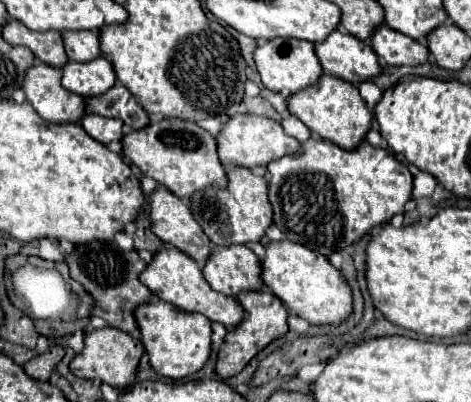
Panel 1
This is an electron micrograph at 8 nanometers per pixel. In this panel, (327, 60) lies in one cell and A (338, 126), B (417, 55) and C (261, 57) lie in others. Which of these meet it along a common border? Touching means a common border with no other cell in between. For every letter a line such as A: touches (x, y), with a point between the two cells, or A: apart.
A: touches (340, 78)
B: touches (373, 51)
C: touches (317, 58)

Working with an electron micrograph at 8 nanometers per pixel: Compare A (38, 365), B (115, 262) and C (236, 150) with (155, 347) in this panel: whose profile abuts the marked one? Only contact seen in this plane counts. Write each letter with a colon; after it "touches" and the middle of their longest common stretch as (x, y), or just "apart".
A: apart
B: touches (134, 316)
C: apart

